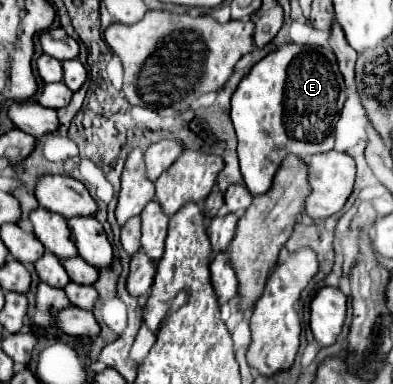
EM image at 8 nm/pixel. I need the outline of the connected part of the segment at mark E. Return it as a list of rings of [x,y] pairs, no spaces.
[[[285,44],[257,62],[231,98],[231,122],[239,138],[237,154],[249,192],[265,194],[287,154],[307,158],[333,150],[333,128],[343,102],[345,82],[335,54],[327,48]]]

